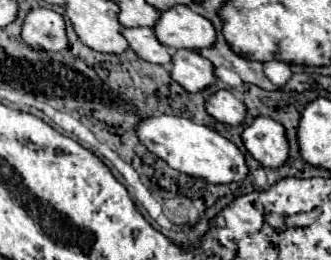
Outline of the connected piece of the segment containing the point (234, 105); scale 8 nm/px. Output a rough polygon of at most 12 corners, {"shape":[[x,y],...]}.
{"shape":[[217,90],[207,102],[209,116],[237,126],[245,104],[229,90]]}

